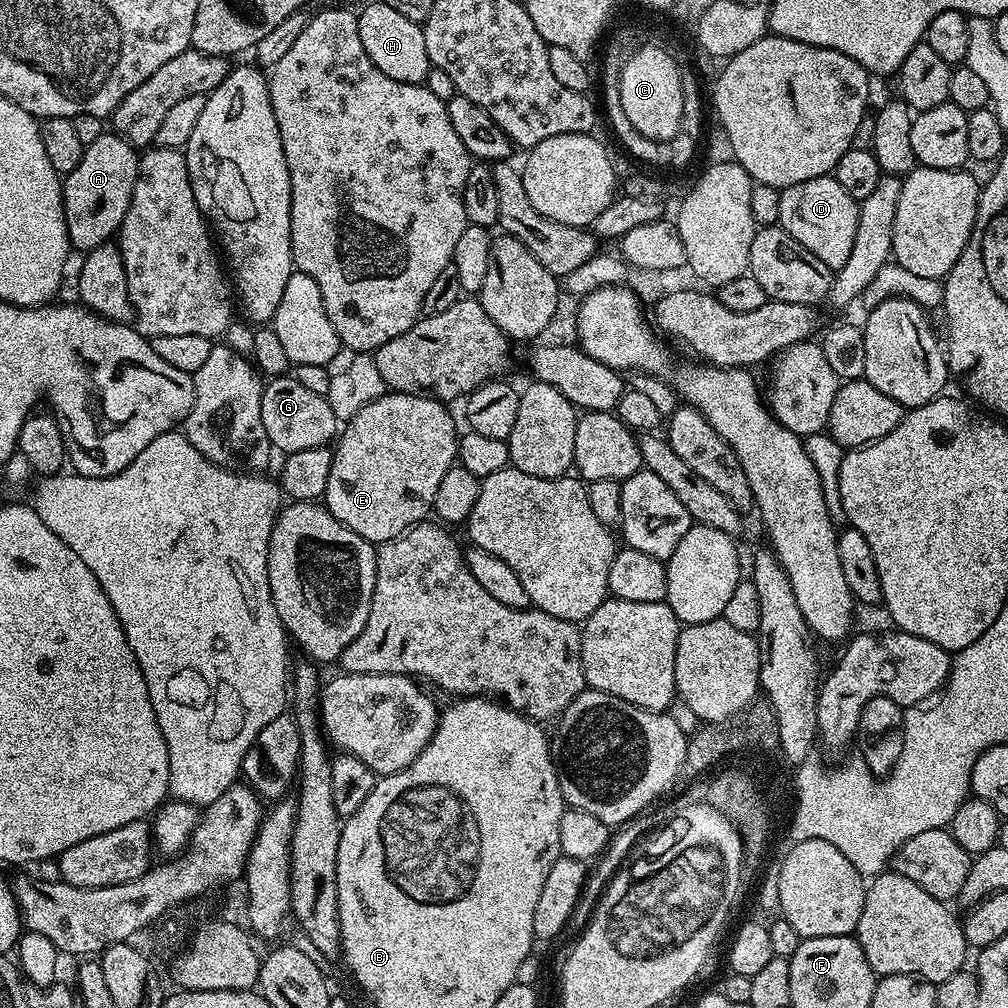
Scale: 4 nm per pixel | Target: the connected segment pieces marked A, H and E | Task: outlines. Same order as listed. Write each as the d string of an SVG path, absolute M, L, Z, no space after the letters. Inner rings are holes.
M106 130L94 142L84 145L82 162L62 180L68 242L75 251L77 248L80 254L87 254L91 248L109 243L119 233L126 210L130 210L130 198L139 173L137 149L115 132Z
M382 2L368 4L364 9L359 9L356 21L362 46L366 46L366 54L370 54L370 62L374 62L374 66L378 66L382 74L394 78L394 82L425 83L430 65L426 54L424 29L421 25L410 22L410 18L398 14L394 6L386 6Z
M393 391L362 406L356 416L343 425L334 444L330 482L326 482L322 497L328 512L374 546L385 544L421 523L427 517L424 515L432 512L434 494L438 494L438 485L446 470L454 467L458 460L458 431L448 408L445 401L437 400L434 396Z

